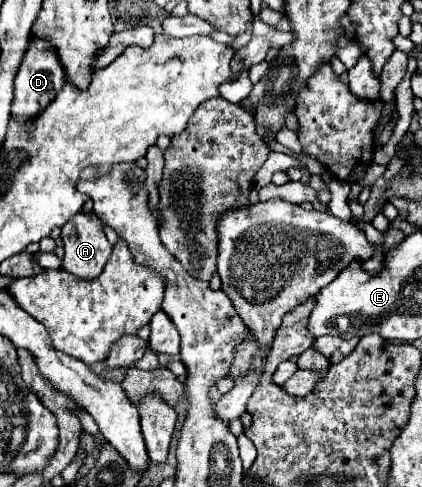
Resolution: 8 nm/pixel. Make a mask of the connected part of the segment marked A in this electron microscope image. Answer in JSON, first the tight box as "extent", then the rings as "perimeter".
{"extent":[61,212,113,280],"perimeter":[[[77,212],[61,228],[61,238],[65,246],[63,270],[83,280],[97,278],[103,272],[113,246],[105,238],[103,224],[97,216]]]}

